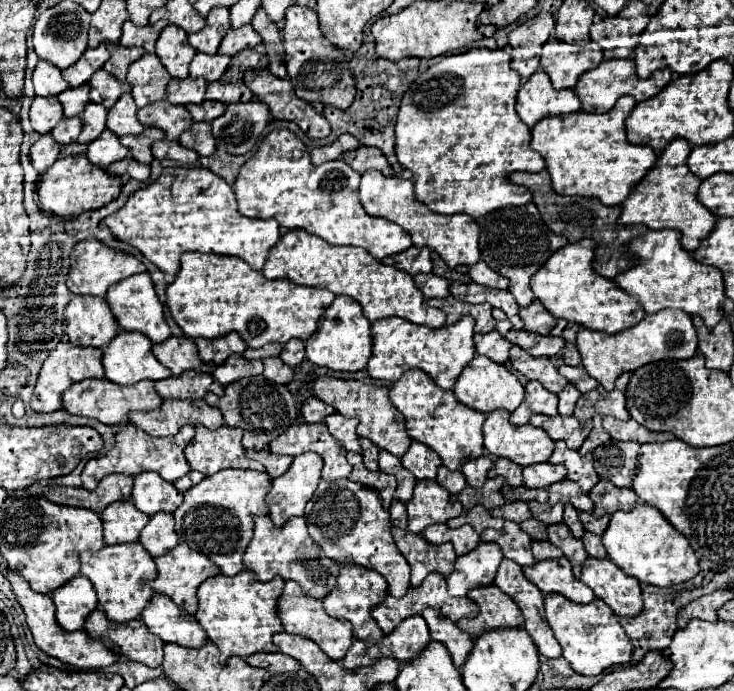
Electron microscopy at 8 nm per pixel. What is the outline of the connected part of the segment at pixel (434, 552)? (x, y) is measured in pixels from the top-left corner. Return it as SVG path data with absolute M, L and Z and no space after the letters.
M392 529L394 541L398 551L406 557L406 561L412 567L412 585L418 587L428 573L440 573L440 575L450 575L454 571L454 547L452 543L444 545L430 545L424 541L420 535L414 535L404 529Z

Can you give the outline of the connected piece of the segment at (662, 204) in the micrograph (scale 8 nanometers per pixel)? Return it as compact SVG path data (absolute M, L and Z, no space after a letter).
M674 139L660 153L650 175L646 175L646 179L638 185L638 189L634 189L630 197L626 197L626 201L622 203L622 213L618 217L618 223L622 225L642 223L648 229L676 229L682 235L680 237L682 247L692 253L700 245L700 241L710 235L716 217L710 215L710 211L696 199L700 179L688 169L686 165L688 155L690 155L690 145L686 143L686 139Z

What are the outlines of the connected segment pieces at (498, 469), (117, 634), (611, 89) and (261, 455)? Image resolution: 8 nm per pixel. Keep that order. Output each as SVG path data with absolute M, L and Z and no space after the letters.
M498 459L494 467L488 471L488 477L504 477L508 485L520 487L522 485L522 467L512 463L510 459Z
M96 609L86 619L84 631L94 639L110 641L112 647L130 661L142 663L152 669L162 665L164 643L156 635L150 635L148 627L140 619L128 623L114 623L100 609Z
M612 59L612 61L602 61L594 71L586 71L586 75L582 75L578 79L574 91L582 101L582 111L608 113L622 95L632 95L640 103L640 101L654 97L658 91L662 91L662 87L666 87L670 83L670 79L672 79L670 69L656 71L656 73L652 73L650 79L638 79L638 75L634 75L632 59Z
M246 451L246 457L260 461L272 479L284 475L292 463L292 459L288 455L276 455L270 451Z

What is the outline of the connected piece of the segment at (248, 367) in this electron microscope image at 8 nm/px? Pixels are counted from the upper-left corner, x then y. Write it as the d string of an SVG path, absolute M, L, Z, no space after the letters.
M230 355L230 359L226 359L226 363L218 365L214 369L214 379L220 385L228 385L232 381L238 381L242 377L252 377L252 375L260 375L262 373L262 361L248 361L242 355Z

